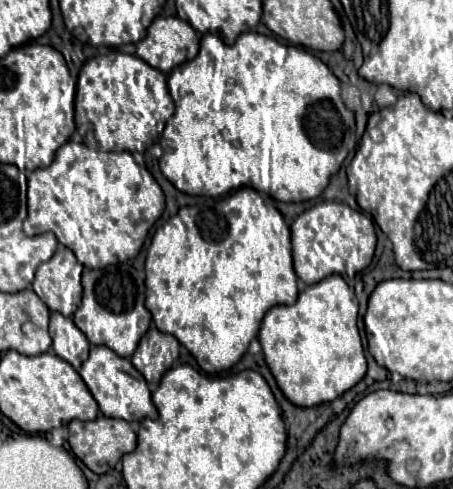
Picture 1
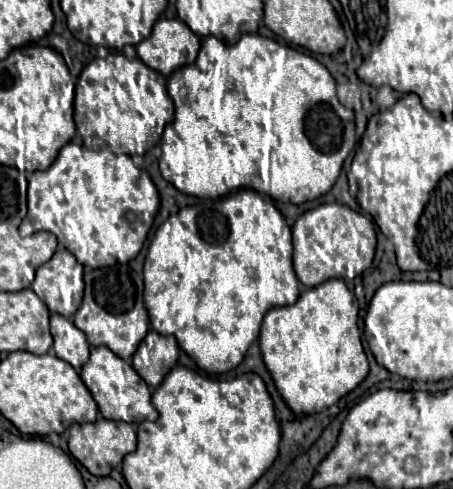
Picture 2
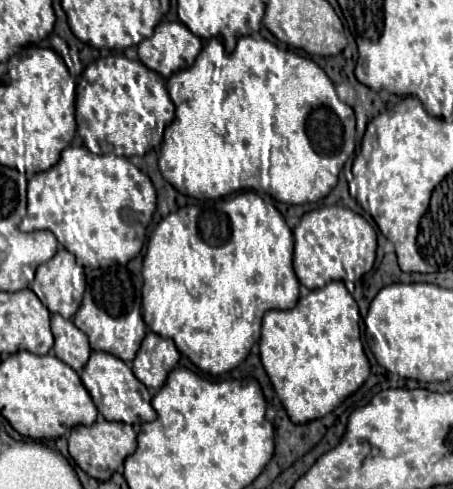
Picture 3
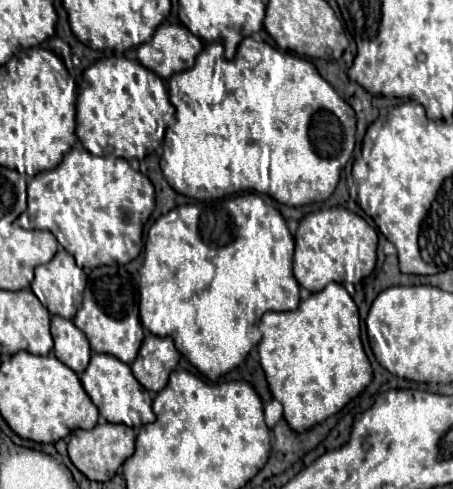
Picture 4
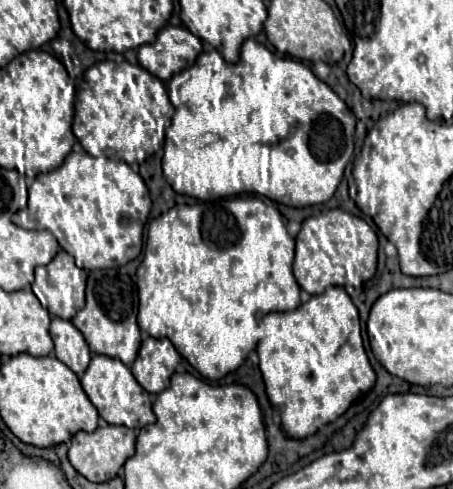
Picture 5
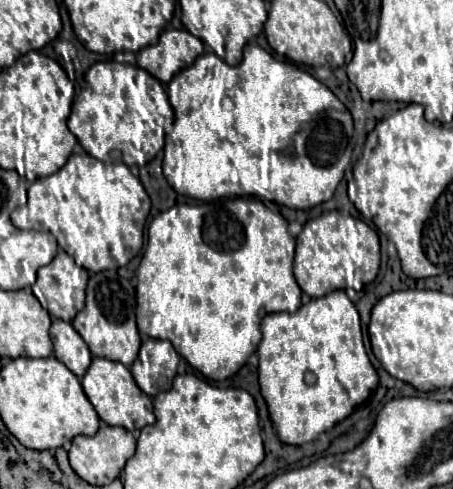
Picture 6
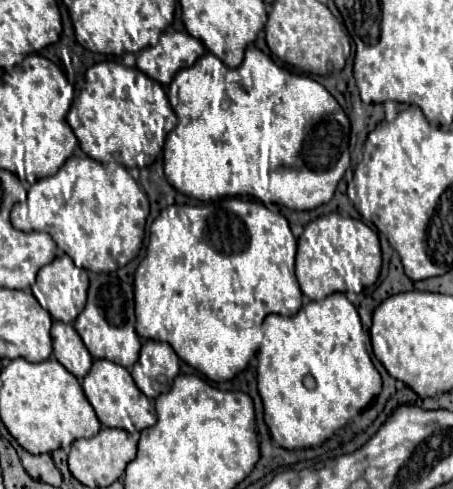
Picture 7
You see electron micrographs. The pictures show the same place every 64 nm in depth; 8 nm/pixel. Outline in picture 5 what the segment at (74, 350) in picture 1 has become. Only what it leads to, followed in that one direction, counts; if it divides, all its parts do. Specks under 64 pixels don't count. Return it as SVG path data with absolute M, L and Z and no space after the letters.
M52 318L50 336L54 340L54 352L60 362L64 362L70 370L80 378L90 364L90 348L82 336L82 332L70 322L62 318Z

